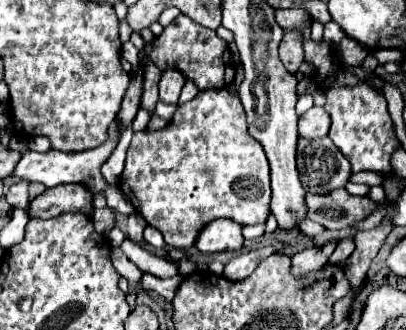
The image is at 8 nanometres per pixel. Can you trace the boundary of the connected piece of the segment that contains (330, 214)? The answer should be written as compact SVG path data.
M335 189L331 193L305 193L307 217L325 229L345 229L351 221L367 217L375 205L369 197L353 197L345 189Z

